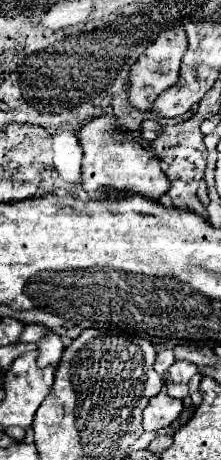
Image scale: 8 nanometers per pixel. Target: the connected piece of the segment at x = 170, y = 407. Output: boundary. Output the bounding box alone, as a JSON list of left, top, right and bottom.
[142,392,182,432]

